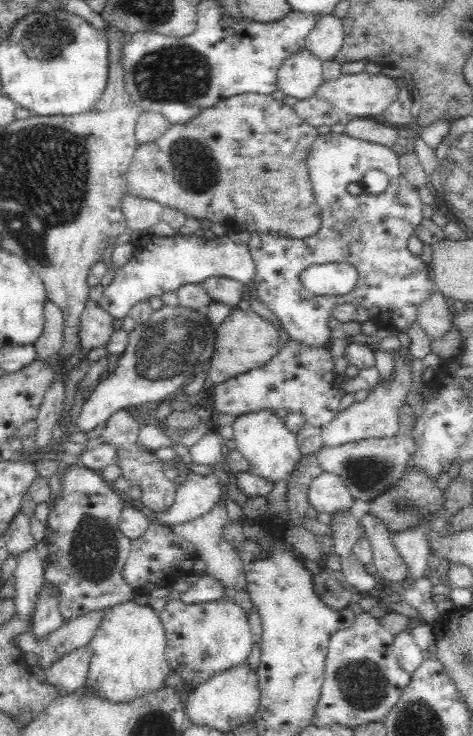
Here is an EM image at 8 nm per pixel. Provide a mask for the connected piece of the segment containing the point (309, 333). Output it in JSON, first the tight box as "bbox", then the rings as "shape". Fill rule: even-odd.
{"bbox":[247,132,436,348],"shape":[[[345,132],[341,134],[319,134],[308,151],[307,169],[309,177],[311,178],[316,202],[320,205],[321,223],[319,229],[314,234],[305,237],[274,236],[268,233],[250,231],[247,247],[255,264],[255,275],[250,282],[250,286],[254,287],[254,292],[260,297],[260,300],[278,317],[279,324],[285,328],[290,338],[303,342],[303,344],[314,346],[315,348],[326,346],[327,342],[332,339],[331,331],[328,329],[328,318],[332,316],[334,308],[340,306],[340,304],[354,304],[354,306],[358,308],[365,308],[369,312],[369,320],[373,321],[378,327],[393,329],[398,332],[406,332],[408,328],[412,328],[412,324],[417,322],[418,308],[420,308],[420,305],[434,294],[436,288],[433,277],[430,276],[432,272],[430,272],[428,263],[424,263],[424,259],[422,259],[421,255],[413,254],[408,249],[408,238],[410,235],[414,234],[416,226],[418,226],[423,219],[420,210],[423,203],[418,195],[418,188],[410,184],[410,182],[404,178],[404,175],[402,175],[402,171],[399,167],[399,156],[396,156],[390,147],[382,146],[382,144],[375,144],[374,142],[367,142],[366,140],[360,140],[358,138],[351,138],[347,136]],[[325,262],[347,262],[357,270],[358,278],[356,286],[348,292],[348,294],[318,296],[314,293],[307,292],[303,287],[303,284],[298,278],[298,274],[300,274],[304,268],[310,266],[310,264],[324,264]]]}

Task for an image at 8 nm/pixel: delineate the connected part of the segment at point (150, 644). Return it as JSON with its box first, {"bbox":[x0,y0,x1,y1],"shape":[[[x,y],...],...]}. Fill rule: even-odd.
{"bbox":[81,601,171,704],"shape":[[[123,601],[106,609],[104,619],[99,625],[94,638],[87,644],[91,652],[89,667],[81,690],[85,690],[92,696],[103,698],[110,704],[128,704],[134,698],[142,698],[146,694],[154,694],[164,687],[164,681],[168,678],[171,668],[165,655],[166,637],[162,623],[157,612],[149,604],[138,605],[134,601]]]}

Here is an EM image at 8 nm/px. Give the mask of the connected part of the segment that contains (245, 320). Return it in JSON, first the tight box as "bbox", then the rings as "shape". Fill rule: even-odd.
{"bbox":[207,308,280,386],"shape":[[[234,308],[228,318],[217,326],[215,352],[211,359],[211,370],[207,379],[218,386],[237,375],[260,368],[280,352],[277,328],[270,321],[248,309]]]}

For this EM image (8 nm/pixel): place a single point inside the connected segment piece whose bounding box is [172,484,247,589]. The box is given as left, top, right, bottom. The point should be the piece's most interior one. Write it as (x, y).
(223, 562)

